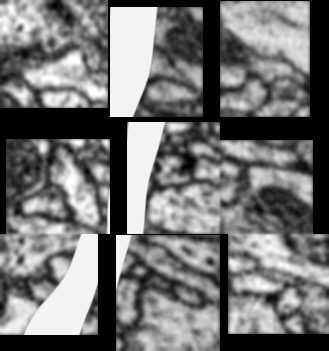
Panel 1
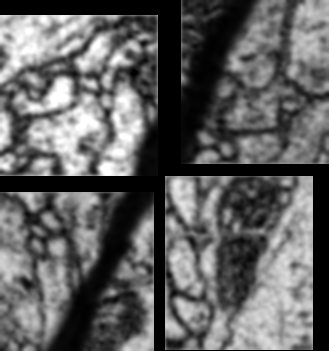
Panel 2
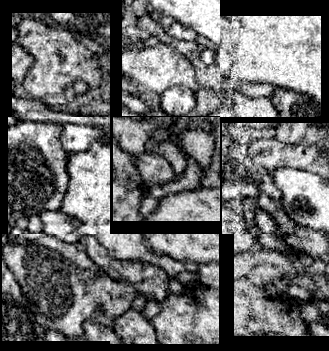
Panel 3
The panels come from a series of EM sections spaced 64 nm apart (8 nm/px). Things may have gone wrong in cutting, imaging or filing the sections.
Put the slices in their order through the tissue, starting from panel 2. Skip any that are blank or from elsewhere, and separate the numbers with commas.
2, 1, 3

